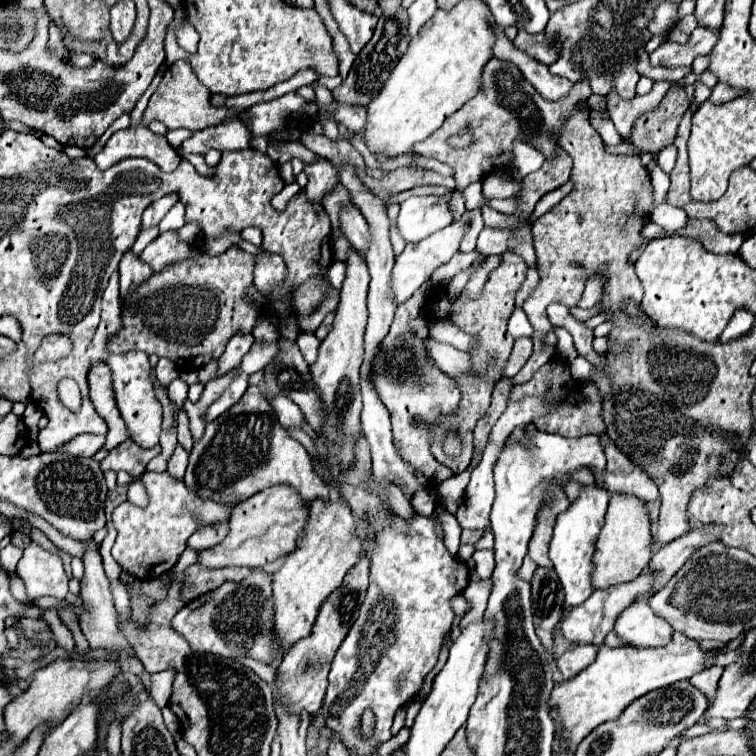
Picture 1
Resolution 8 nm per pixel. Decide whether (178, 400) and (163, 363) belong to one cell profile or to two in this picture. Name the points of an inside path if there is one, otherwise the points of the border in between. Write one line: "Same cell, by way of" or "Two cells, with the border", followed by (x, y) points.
Two cells, with the border (166, 388), (168, 387), (168, 385), (170, 385), (170, 383), (172, 383), (172, 381), (174, 381), (174, 379), (178, 379), (181, 377)

